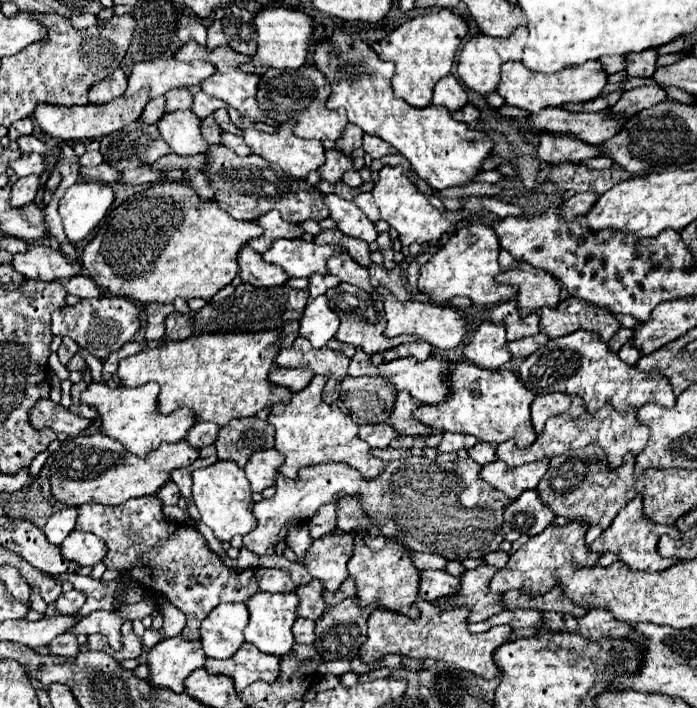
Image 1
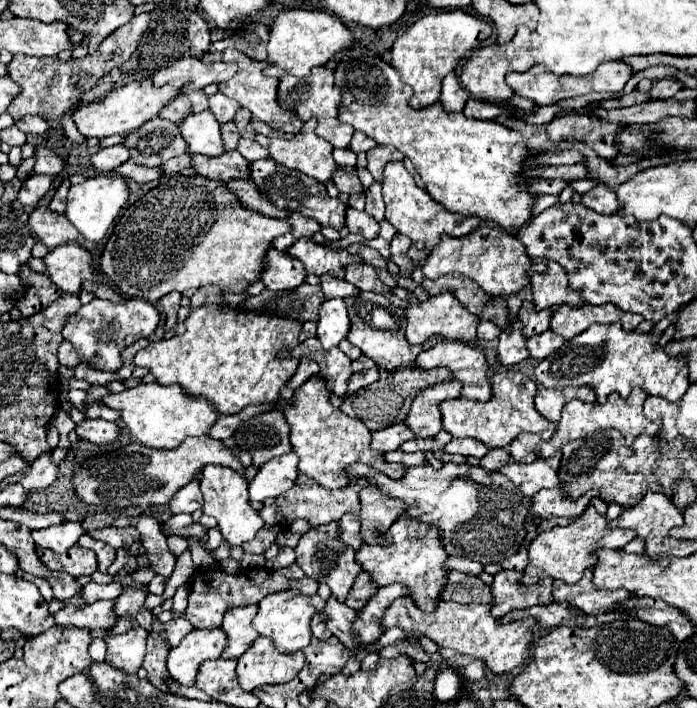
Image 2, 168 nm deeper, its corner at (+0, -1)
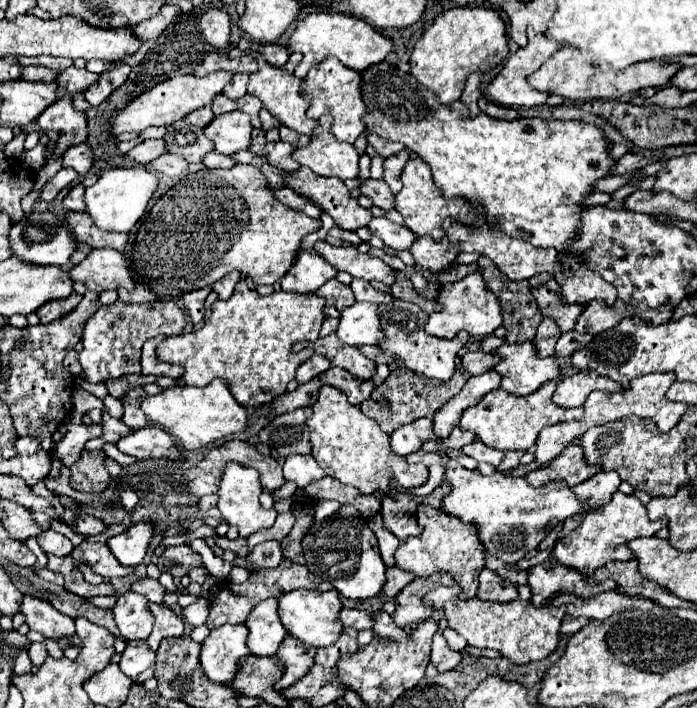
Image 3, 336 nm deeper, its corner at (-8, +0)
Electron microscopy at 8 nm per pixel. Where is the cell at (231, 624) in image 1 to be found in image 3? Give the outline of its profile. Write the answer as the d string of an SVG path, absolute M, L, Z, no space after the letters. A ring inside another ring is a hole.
M262 600L248 616L246 626L250 630L246 646L254 656L274 656L280 640L288 636L280 624L276 612L276 600Z

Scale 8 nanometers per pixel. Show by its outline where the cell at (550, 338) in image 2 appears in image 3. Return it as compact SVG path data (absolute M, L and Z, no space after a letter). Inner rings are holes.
M566 332L558 338L556 342L556 356L572 356L572 352L584 348L594 336L588 334L578 334L578 332Z

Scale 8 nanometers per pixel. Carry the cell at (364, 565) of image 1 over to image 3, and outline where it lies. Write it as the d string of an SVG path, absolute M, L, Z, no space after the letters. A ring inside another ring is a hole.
M425 504L418 507L416 517L418 524L422 526L422 534L412 536L398 546L398 550L394 552L396 566L414 576L432 576L436 572L452 574L456 584L462 588L459 598L462 600L474 598L479 586L478 574L484 568L482 544L476 536L474 526L462 524L454 516L448 516L441 510Z

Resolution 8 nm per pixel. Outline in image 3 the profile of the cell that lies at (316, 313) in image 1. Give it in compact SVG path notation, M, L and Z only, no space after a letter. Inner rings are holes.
M354 302L340 312L336 336L350 346L378 344L380 342L380 318L376 306L368 302Z

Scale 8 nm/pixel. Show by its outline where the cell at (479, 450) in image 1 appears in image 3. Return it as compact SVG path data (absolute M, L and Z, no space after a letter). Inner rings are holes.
M506 452L506 456L504 456L502 464L498 466L498 470L506 472L506 470L512 470L512 468L516 468L516 466L520 464L520 458L522 458L522 454L524 454L524 452Z

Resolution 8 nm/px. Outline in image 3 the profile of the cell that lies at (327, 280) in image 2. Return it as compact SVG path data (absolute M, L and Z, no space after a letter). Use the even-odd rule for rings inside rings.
M352 280L352 284L350 284L350 288L352 288L352 292L354 292L354 296L356 296L356 300L358 302L372 302L372 304L388 304L388 302L392 302L394 298L392 296L388 296L388 294L384 294L384 292L380 292L380 290L374 290L368 282L364 282L364 280Z

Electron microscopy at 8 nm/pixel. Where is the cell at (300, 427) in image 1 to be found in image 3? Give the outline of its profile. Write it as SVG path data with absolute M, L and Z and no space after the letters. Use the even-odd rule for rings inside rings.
M322 386L318 400L312 404L312 416L306 422L310 430L312 456L318 466L328 474L350 484L362 494L374 490L388 492L390 488L422 486L428 480L428 468L424 464L408 464L402 456L396 456L390 448L390 436L380 426L362 414L358 406L352 406L346 394L336 386Z

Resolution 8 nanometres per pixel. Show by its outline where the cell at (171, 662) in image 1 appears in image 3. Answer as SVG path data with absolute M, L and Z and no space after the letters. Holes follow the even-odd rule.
M224 624L210 630L200 650L200 668L210 682L222 684L232 678L236 662L250 654L246 648L246 636L248 628L244 624Z

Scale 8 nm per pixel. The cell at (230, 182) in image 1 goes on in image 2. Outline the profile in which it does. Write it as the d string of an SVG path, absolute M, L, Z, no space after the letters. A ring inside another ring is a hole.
M260 159L260 161L252 163L252 181L280 209L290 209L290 211L298 211L306 217L316 217L320 225L332 225L338 231L346 225L344 217L346 217L348 205L342 203L338 197L330 197L326 193L324 183L320 183L300 171L288 169L284 165L276 165L276 161L272 161L272 159Z

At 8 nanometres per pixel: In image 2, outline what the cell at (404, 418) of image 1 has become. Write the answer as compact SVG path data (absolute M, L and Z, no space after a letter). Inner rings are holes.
M448 381L444 385L426 389L412 403L412 409L406 417L408 427L416 433L416 437L422 437L422 439L434 437L442 429L440 403L446 399L458 399L458 397L460 397L458 381Z

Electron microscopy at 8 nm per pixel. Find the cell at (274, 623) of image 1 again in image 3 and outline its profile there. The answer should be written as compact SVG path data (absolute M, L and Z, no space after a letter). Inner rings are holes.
M296 590L288 592L278 598L278 616L282 626L288 630L290 636L300 640L306 646L330 646L338 640L342 626L338 622L338 612L342 610L340 594L336 590L330 592L312 592L312 590Z

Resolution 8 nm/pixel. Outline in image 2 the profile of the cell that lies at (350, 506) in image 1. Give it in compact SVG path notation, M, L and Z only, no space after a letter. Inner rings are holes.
M368 485L360 491L360 519L362 519L362 539L364 543L376 541L376 537L384 537L390 525L404 513L404 501L384 495L374 485Z

